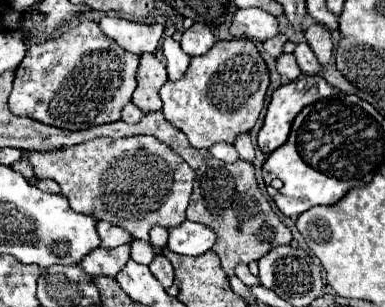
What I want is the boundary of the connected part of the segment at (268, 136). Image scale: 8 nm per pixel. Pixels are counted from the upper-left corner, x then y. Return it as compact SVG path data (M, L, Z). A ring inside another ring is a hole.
M302 73L302 75L300 75L296 81L292 81L292 83L278 87L278 89L272 93L272 99L270 99L270 105L268 105L268 111L266 111L266 117L264 117L264 125L262 125L260 133L258 133L258 147L262 149L262 153L270 155L272 151L276 151L280 145L286 143L294 117L296 117L306 105L312 105L312 103L316 103L316 101L320 101L320 99L326 99L326 97L332 97L334 93L338 93L338 89L334 89L332 85L328 85L324 77L320 77L320 75L306 75L306 73Z

